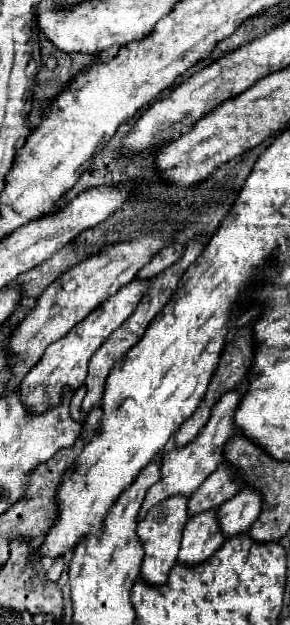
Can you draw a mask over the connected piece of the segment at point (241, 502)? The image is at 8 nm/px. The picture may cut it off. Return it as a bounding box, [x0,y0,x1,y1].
[219,486,261,536]

